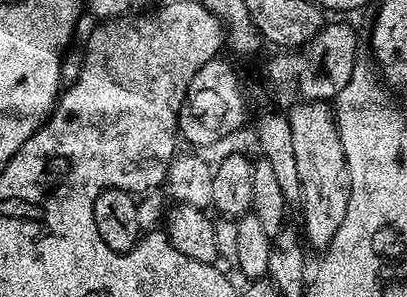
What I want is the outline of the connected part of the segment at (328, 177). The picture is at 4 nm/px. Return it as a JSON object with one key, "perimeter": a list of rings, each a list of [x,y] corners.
{"perimeter":[[[302,100],[296,101],[292,106],[295,107],[289,110],[287,119],[293,132],[293,156],[297,156],[297,176],[301,176],[301,232],[310,249],[312,246],[316,252],[322,252],[333,240],[333,236],[337,236],[337,228],[341,228],[341,220],[345,220],[345,208],[349,208],[349,168],[345,152],[341,148],[341,138],[335,126],[332,107],[327,102]]]}

